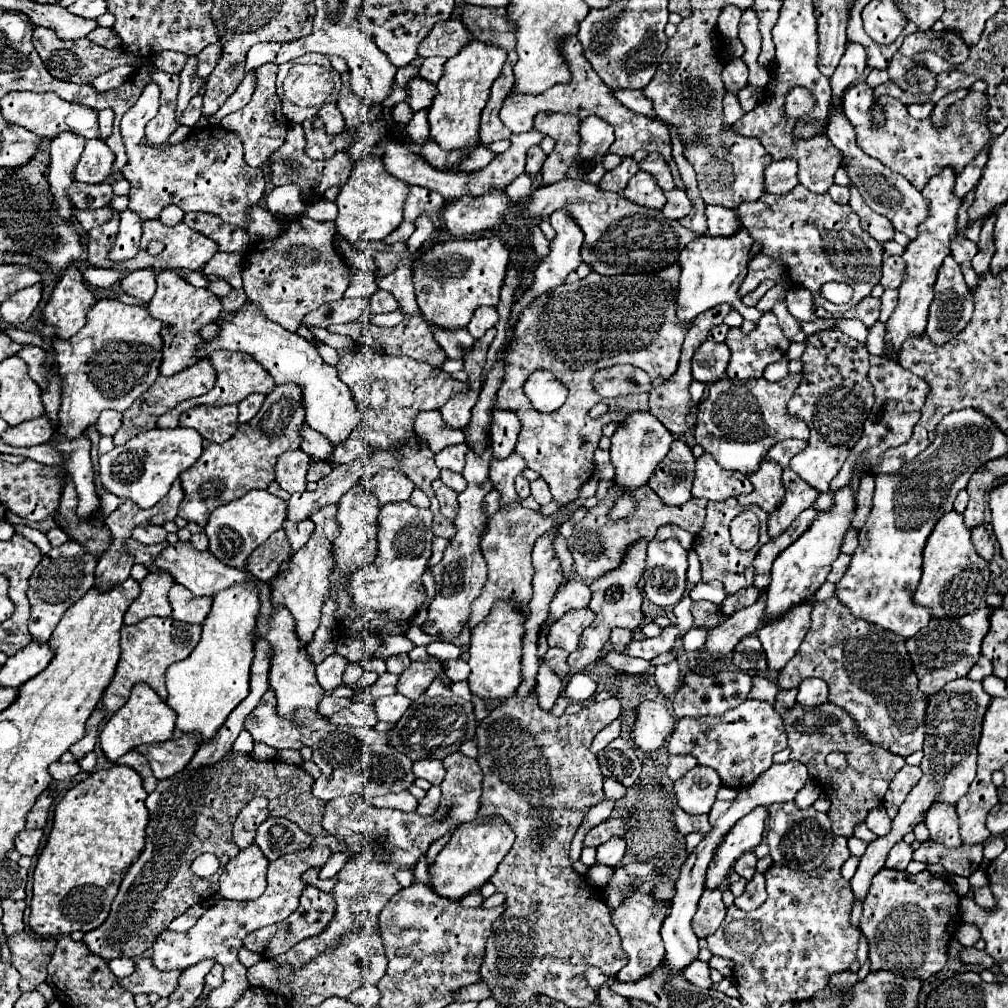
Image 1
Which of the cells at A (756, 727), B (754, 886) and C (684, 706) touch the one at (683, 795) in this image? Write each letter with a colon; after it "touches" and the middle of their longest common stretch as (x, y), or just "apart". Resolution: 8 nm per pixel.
A: touches (712, 769)
B: apart
C: apart

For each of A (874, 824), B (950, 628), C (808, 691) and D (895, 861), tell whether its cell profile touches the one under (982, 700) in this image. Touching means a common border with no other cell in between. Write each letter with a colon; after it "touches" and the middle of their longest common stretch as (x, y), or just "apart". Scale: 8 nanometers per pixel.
A: touches (888, 832)
B: touches (947, 683)
C: apart
D: touches (890, 850)

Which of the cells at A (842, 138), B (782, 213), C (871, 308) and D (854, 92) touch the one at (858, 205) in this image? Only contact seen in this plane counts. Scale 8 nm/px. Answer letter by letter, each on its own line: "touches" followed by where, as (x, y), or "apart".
A: touches (872, 208)
B: touches (862, 226)
C: apart
D: apart

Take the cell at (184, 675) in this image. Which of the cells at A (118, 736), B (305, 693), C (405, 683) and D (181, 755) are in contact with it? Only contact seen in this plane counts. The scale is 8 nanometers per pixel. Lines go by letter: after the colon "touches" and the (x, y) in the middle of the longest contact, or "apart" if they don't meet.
A: touches (172, 711)
B: touches (259, 607)
C: apart
D: touches (194, 732)

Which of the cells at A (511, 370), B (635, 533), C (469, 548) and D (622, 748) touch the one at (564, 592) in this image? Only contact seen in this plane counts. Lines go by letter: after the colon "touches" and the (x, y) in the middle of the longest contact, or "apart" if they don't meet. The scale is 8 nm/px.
A: touches (552, 598)
B: touches (582, 578)
C: apart
D: apart

